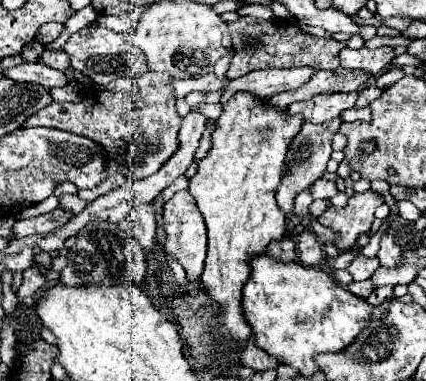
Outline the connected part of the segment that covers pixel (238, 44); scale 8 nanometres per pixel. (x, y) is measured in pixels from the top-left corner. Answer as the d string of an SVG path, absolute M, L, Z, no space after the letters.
M240 18L236 22L228 24L232 46L236 50L232 64L226 72L228 80L240 78L254 70L264 68L300 68L300 66L314 66L318 70L336 70L340 66L340 50L346 46L346 42L338 42L334 38L316 38L304 30L300 30L296 24L272 18L272 20L258 20L258 18Z

